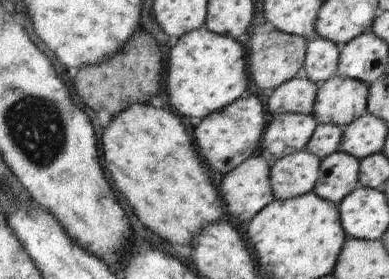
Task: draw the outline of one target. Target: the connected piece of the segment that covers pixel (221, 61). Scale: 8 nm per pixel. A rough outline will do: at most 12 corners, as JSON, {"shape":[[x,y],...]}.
{"shape":[[204,26],[169,50],[167,100],[205,118],[251,81],[233,37]]}

